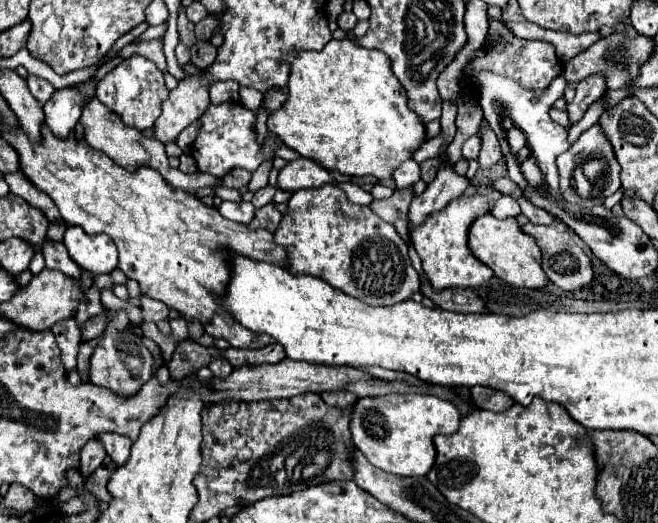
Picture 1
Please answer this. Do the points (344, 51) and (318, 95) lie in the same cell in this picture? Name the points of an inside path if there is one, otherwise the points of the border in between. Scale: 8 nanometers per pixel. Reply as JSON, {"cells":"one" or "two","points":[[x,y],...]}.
{"cells":"one","points":[[331,81]]}

